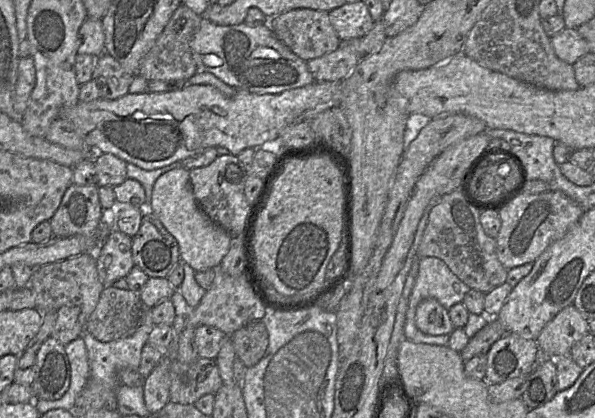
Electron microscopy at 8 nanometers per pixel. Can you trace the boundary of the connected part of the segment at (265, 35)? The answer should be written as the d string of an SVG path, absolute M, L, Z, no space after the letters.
M202 17L199 30L190 42L196 72L209 72L235 89L257 94L274 94L304 87L315 81L307 61L294 54L270 29L268 24L217 25Z

